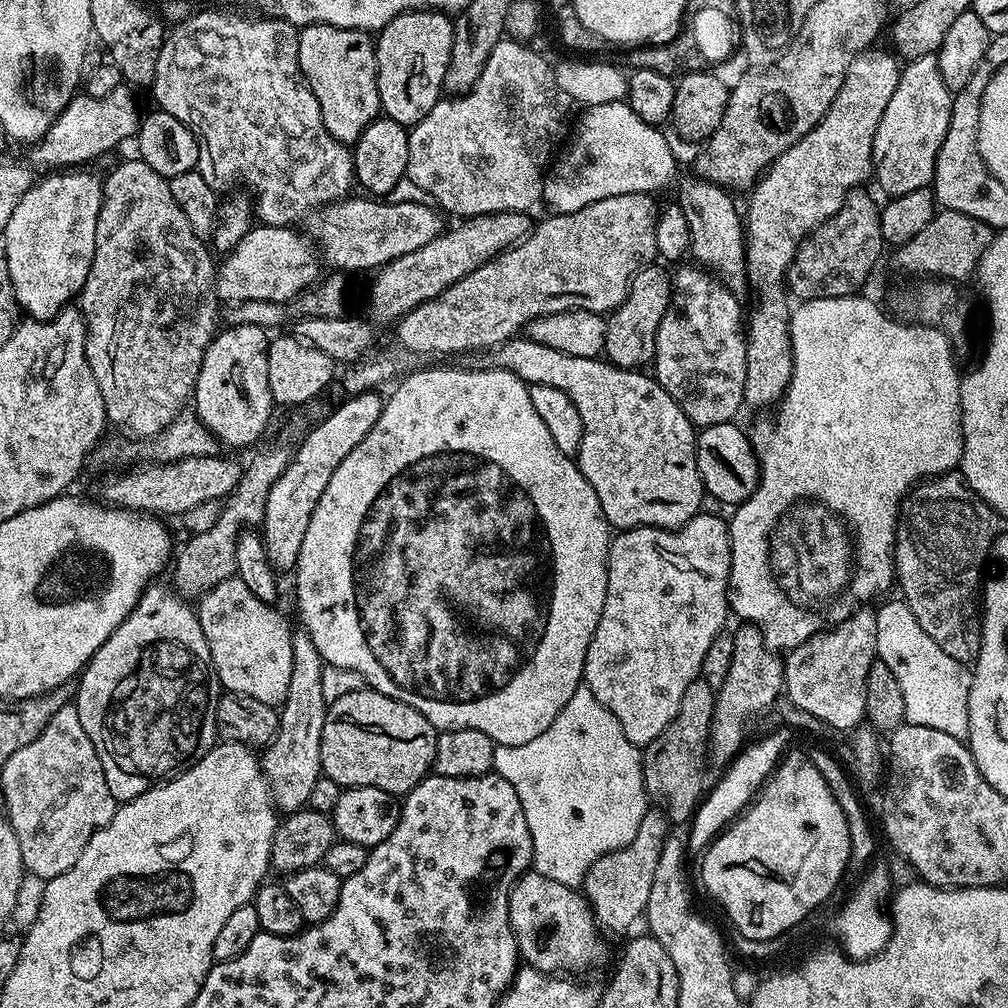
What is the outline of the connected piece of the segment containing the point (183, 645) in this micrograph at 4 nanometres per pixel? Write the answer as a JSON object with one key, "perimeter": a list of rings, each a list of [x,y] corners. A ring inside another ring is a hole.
{"perimeter":[[[153,582],[144,589],[134,610],[130,610],[114,634],[88,659],[75,685],[76,692],[74,688],[78,718],[86,734],[90,734],[94,750],[98,750],[106,786],[110,786],[110,794],[114,794],[117,802],[138,798],[156,784],[179,776],[218,743],[216,705],[212,696],[216,671],[210,658],[210,646],[193,605],[167,583],[160,583]]]}

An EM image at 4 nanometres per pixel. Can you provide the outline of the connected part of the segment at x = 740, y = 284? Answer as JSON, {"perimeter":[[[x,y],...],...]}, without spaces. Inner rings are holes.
{"perimeter":[[[691,178],[680,184],[678,203],[682,214],[686,214],[686,223],[690,225],[690,256],[697,265],[714,273],[717,280],[733,294],[740,294],[743,288],[749,287],[748,277],[744,270],[744,225],[741,213],[736,213],[736,204],[731,200],[729,193],[719,184],[712,184],[703,178]]]}

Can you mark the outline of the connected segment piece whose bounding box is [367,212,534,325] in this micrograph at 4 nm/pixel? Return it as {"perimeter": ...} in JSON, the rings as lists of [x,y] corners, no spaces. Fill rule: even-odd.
{"perimeter":[[[490,212],[469,216],[461,219],[457,228],[449,227],[441,232],[434,242],[418,246],[418,250],[410,250],[410,254],[402,254],[402,258],[394,258],[373,275],[376,277],[368,288],[367,315],[377,325],[387,320],[399,321],[422,302],[442,294],[442,290],[454,286],[454,282],[466,278],[466,274],[478,270],[478,266],[520,243],[534,227],[532,218],[527,212]]]}

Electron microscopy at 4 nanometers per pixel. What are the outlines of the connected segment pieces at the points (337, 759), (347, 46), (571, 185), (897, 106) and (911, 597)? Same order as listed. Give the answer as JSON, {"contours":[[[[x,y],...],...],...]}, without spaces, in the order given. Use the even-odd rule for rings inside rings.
{"contours":[[[[365,687],[358,690],[354,694],[345,694],[343,698],[338,698],[338,702],[329,704],[328,713],[326,714],[326,722],[322,726],[322,762],[320,770],[323,775],[334,778],[334,782],[338,782],[341,789],[360,788],[360,787],[377,787],[378,790],[389,792],[395,798],[403,797],[414,786],[418,786],[425,776],[429,775],[432,767],[432,759],[434,758],[434,750],[436,749],[436,737],[438,730],[430,721],[418,710],[414,710],[414,706],[406,706],[406,702],[398,702],[394,698],[390,698],[381,692],[375,692],[373,688]]],[[[307,24],[299,29],[298,62],[304,80],[310,86],[322,110],[326,130],[349,146],[381,115],[376,85],[376,45],[373,37],[357,28],[339,28],[329,24]]],[[[624,100],[618,102],[604,102],[602,106],[594,106],[593,108],[584,108],[581,111],[580,121],[576,124],[576,133],[572,136],[572,141],[564,148],[564,153],[557,155],[551,161],[550,167],[547,169],[544,178],[544,194],[542,197],[543,203],[549,204],[552,207],[553,213],[559,214],[562,212],[577,212],[582,210],[582,206],[590,206],[590,202],[598,202],[602,198],[610,198],[611,196],[618,196],[620,194],[636,194],[638,192],[646,192],[649,194],[656,194],[659,188],[664,188],[676,176],[676,156],[672,153],[672,148],[668,145],[666,137],[660,133],[661,129],[655,124],[647,124],[642,122],[642,118],[638,118],[638,114],[632,112],[632,108]]],[[[935,55],[920,56],[917,60],[907,61],[903,65],[900,81],[894,90],[894,98],[886,102],[886,110],[882,114],[882,122],[878,122],[872,147],[874,180],[880,183],[885,197],[910,194],[914,190],[929,187],[934,174],[934,166],[938,158],[938,150],[942,150],[942,142],[946,138],[946,130],[950,126],[953,93],[949,92],[946,82],[942,82],[938,62]]],[[[959,471],[945,472],[919,484],[904,497],[900,519],[896,521],[896,545],[892,548],[894,580],[900,584],[899,595],[910,606],[918,626],[950,654],[959,664],[971,665],[980,653],[981,613],[978,611],[978,593],[982,588],[980,567],[989,563],[992,546],[996,542],[1002,521],[993,508],[982,502],[968,488]]]]}

